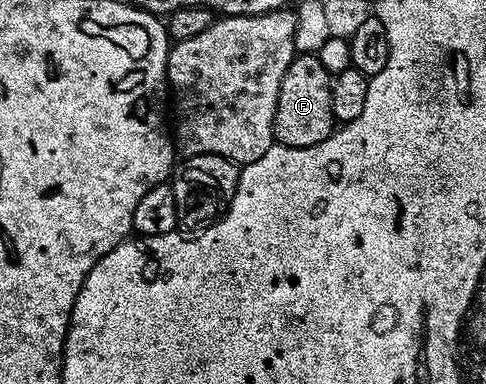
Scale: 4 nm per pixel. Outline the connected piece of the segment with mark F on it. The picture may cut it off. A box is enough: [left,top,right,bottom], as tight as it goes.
[273,54,335,148]

